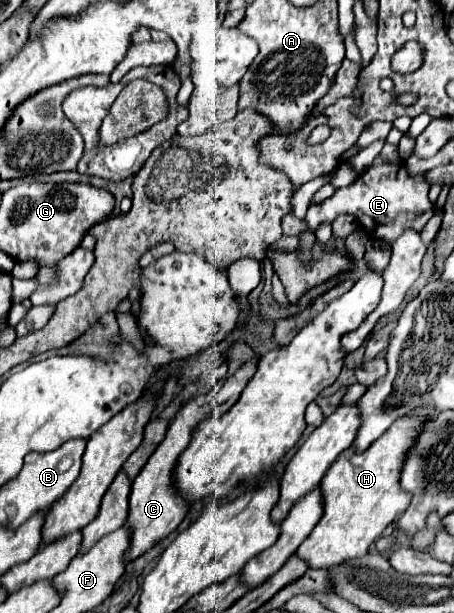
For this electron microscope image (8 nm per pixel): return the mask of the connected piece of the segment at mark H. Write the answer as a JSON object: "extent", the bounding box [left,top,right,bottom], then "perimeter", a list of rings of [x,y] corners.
{"extent":[297,407,437,569],"perimeter":[[[427,407],[411,417],[401,417],[383,437],[365,449],[365,453],[353,453],[353,447],[349,447],[335,459],[321,481],[323,515],[307,541],[297,549],[297,557],[301,557],[307,567],[327,569],[331,565],[339,565],[341,561],[363,557],[381,537],[383,529],[409,507],[411,493],[405,493],[399,487],[401,465],[405,453],[419,435],[423,421],[431,419],[435,413],[437,411],[433,407]]]}

